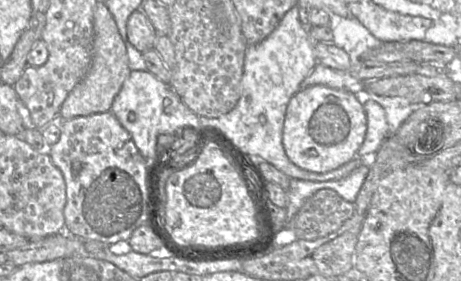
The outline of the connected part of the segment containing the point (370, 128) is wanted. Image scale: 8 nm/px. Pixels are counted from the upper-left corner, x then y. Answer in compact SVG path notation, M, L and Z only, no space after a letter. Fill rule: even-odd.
M373 100L364 101L363 107L367 117L367 131L357 156L370 159L390 136L389 126L385 110L377 102Z

